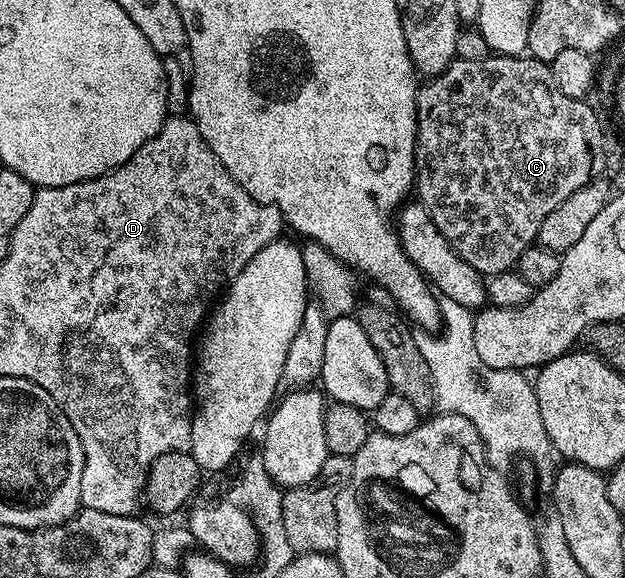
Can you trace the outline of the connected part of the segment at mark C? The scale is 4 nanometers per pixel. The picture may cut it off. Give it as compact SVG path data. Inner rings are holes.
M488 54L481 60L464 60L457 58L447 66L439 75L426 79L417 90L417 144L413 148L413 178L415 181L415 196L427 214L439 228L439 234L447 238L447 242L475 270L479 270L481 275L488 278L500 272L510 271L514 267L515 261L523 250L534 247L539 226L543 226L543 218L555 210L575 190L587 186L591 181L598 179L602 175L600 171L600 133L597 133L597 125L601 123L602 117L593 113L593 108L585 100L567 98L551 82L551 68L544 60L535 60L528 55L520 56L499 56ZM493 116L501 120L505 116L505 124L497 128L497 145L493 148Z

